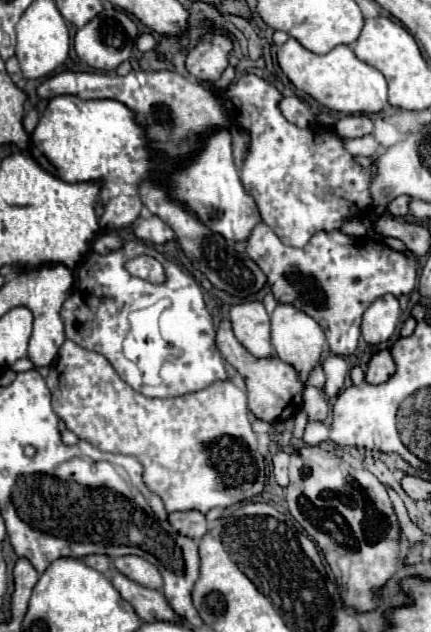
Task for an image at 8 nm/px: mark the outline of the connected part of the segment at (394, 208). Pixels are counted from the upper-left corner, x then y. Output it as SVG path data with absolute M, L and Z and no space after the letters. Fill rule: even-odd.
M402 195L402 197L394 199L394 201L388 205L390 215L394 215L394 217L404 217L404 215L408 215L408 203L410 203L410 197L408 197L408 195Z

